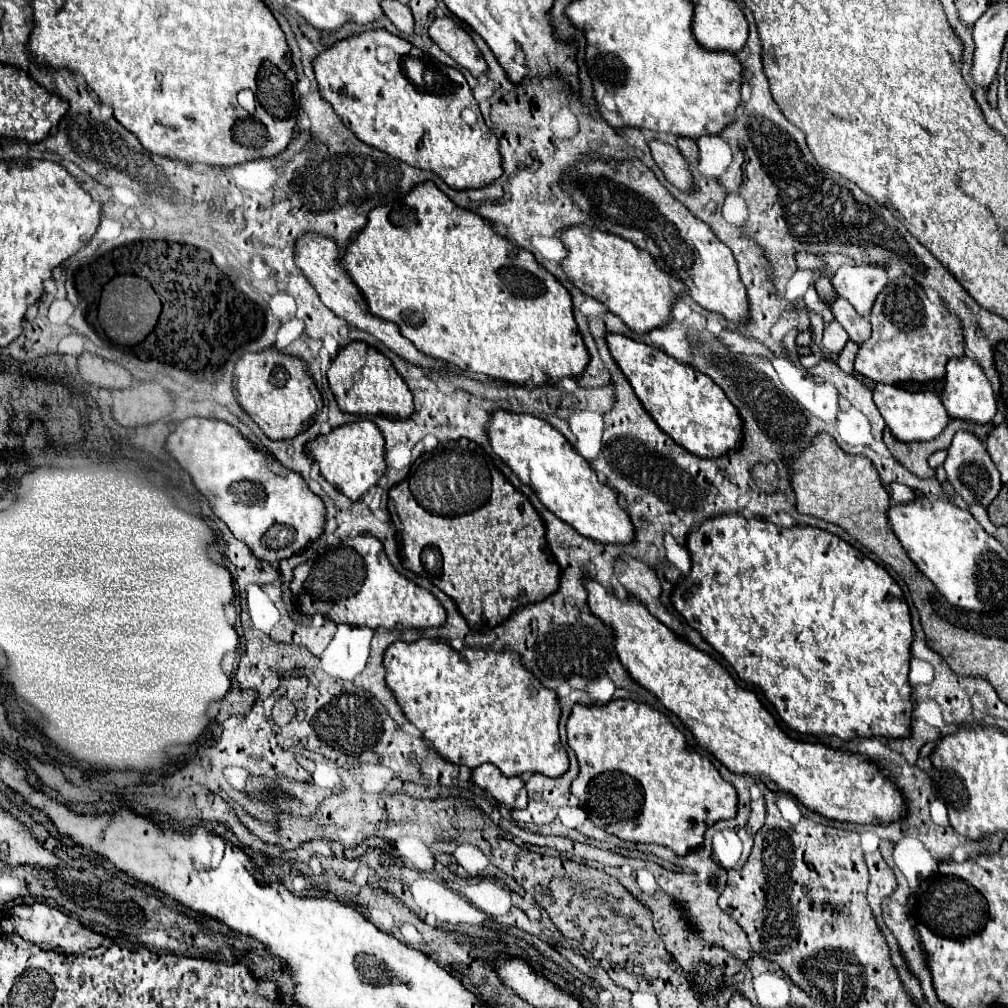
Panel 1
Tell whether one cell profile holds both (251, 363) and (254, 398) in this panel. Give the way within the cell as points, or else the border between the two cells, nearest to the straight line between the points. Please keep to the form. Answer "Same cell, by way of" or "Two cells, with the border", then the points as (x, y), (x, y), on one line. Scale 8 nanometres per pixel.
Same cell, by way of (255, 381)

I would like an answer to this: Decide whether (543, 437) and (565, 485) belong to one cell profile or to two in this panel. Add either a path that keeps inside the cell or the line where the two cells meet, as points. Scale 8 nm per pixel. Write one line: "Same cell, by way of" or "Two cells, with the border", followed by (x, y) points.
Same cell, by way of (557, 448)

